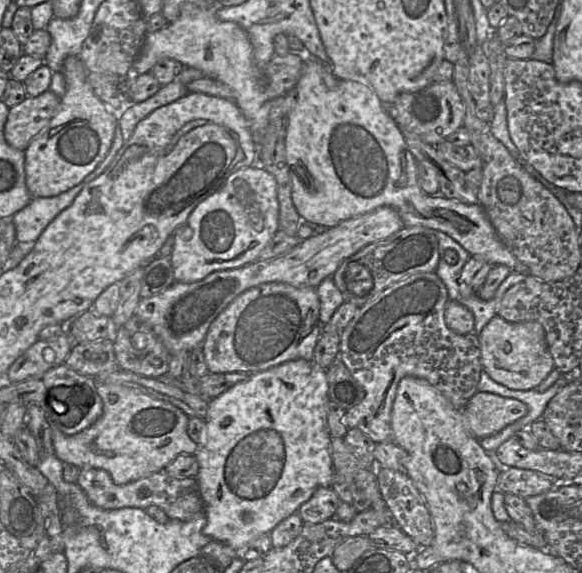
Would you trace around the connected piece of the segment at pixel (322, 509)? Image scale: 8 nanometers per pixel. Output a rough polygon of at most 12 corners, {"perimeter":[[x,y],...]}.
{"perimeter":[[318,487],[298,514],[303,523],[332,518],[340,498],[331,487]]}

